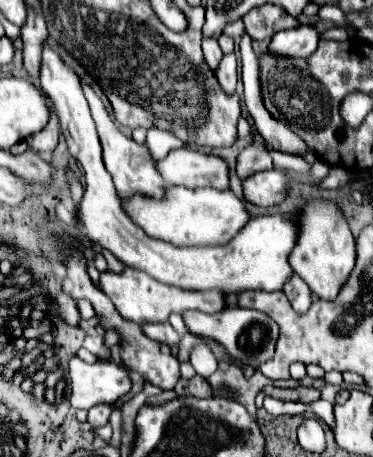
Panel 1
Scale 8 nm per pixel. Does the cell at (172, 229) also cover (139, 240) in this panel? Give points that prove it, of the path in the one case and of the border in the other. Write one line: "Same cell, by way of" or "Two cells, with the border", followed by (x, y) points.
Two cells, with the border (123, 198), (122, 204), (128, 216), (138, 226), (141, 226), (150, 236), (167, 240), (178, 246), (221, 246), (228, 244), (251, 219)

